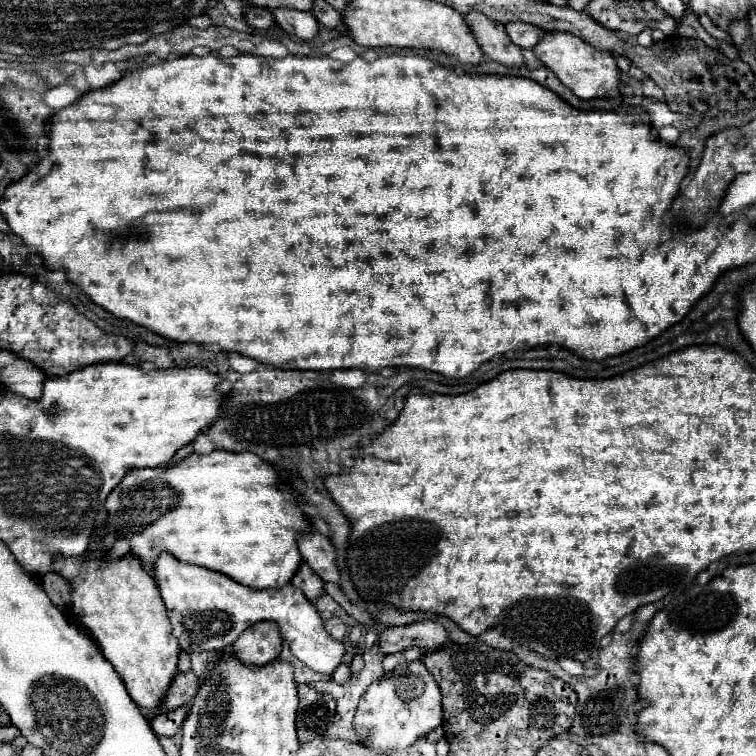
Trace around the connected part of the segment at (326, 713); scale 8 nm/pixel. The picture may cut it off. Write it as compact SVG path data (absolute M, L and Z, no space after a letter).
M299 685L297 735L301 743L323 735L333 723L333 715L335 699L329 693L319 693L309 685Z

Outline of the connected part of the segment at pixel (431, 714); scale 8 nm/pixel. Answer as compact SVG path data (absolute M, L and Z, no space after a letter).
M411 661L385 673L381 681L375 681L359 701L353 729L365 745L371 749L405 749L419 737L425 737L441 725L441 691L423 665L423 661Z

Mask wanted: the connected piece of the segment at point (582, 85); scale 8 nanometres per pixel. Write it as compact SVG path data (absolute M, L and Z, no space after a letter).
M545 33L537 45L531 49L537 59L549 67L557 79L567 85L579 99L595 99L595 97L603 97L609 91L615 91L619 87L619 67L615 63L613 53L607 51L599 51L593 49L591 45L587 45L585 41L577 39L571 33Z

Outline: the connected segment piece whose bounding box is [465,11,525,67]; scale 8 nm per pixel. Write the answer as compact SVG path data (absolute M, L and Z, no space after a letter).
M479 11L467 13L465 23L469 25L469 31L473 33L477 45L481 47L487 59L493 59L503 65L515 65L515 67L525 65L523 51L519 51L517 45L511 45L511 41L507 41L505 25L491 21L487 15Z

